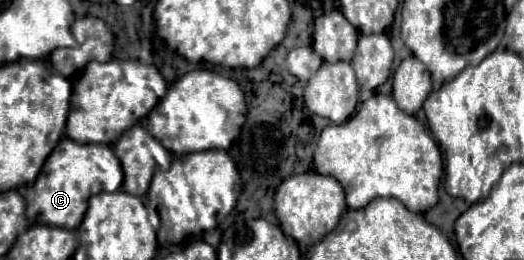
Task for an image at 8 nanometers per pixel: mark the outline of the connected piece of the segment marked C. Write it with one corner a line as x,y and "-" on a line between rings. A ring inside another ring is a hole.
61,138
45,160
35,184
22,186
18,191
25,198
26,216
30,222
75,230
83,220
83,212
87,212
87,200
95,192
119,190
121,182
121,164
109,146
79,144
71,138

